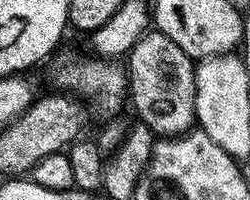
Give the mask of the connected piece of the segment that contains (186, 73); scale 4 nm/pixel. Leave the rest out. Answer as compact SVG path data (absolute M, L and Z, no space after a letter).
M152 28L139 38L130 54L127 55L126 77L128 100L130 106L132 102L133 113L150 128L155 137L180 137L193 129L196 122L196 64L165 33Z

